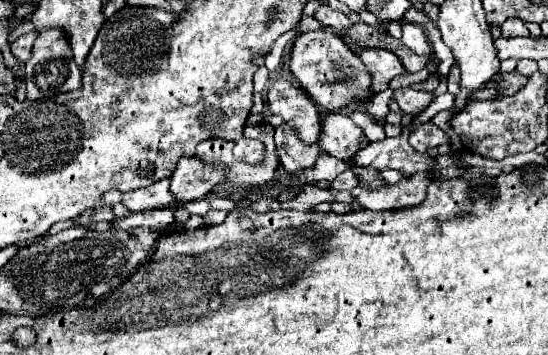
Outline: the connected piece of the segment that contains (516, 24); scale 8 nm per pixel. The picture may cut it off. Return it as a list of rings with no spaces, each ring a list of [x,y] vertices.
[[[510,17],[508,21],[504,21],[500,25],[500,29],[502,29],[504,37],[528,37],[530,35],[528,29],[526,29],[526,25],[518,17]]]

